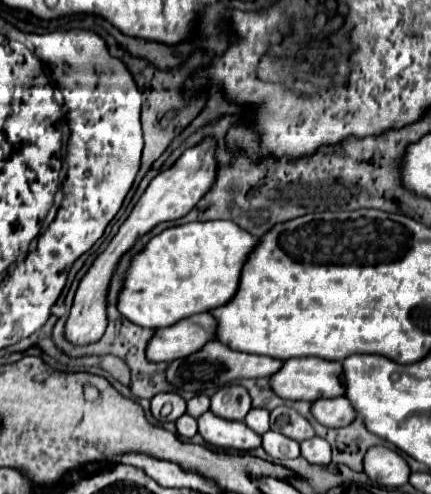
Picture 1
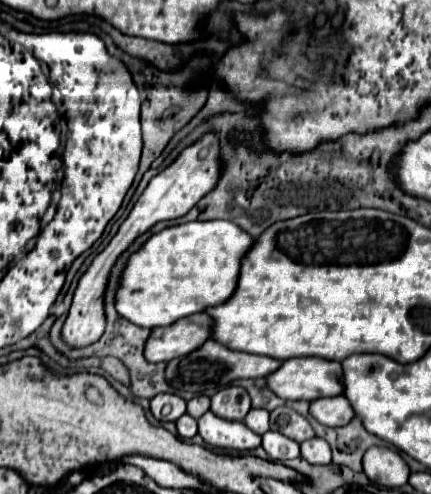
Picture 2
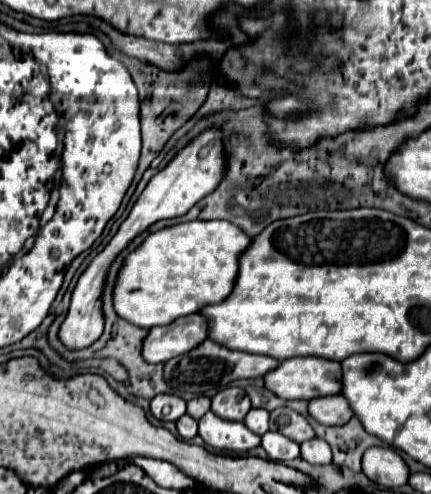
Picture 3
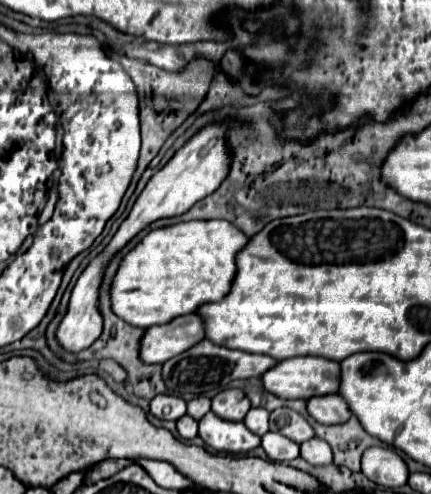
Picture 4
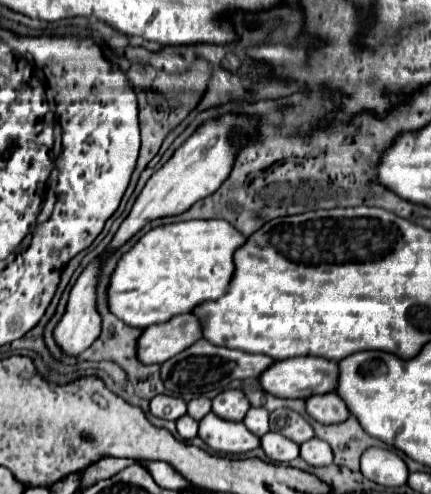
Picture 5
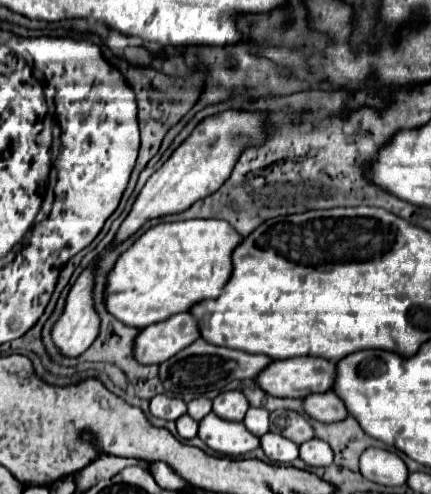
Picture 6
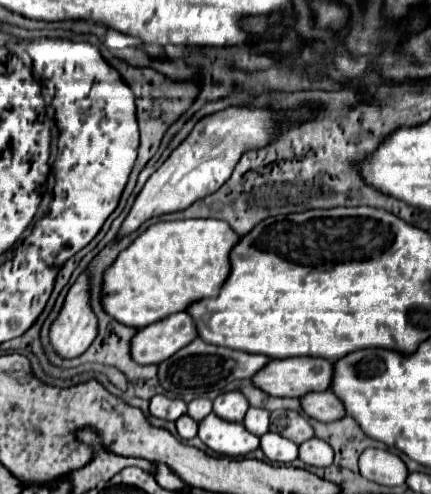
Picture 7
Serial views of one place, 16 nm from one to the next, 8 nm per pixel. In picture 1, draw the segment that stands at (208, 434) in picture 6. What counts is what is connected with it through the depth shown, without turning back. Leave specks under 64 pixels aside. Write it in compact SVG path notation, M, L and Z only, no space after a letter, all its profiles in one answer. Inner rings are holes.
M210 410L198 418L198 432L208 444L226 450L252 450L262 444L262 436L252 432L244 422L218 418Z

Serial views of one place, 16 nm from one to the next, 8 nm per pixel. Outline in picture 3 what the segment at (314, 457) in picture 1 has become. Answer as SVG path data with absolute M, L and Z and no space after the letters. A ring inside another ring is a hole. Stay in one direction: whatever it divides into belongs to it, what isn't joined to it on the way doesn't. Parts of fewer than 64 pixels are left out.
M312 438L300 444L302 458L310 464L332 464L332 452L326 440L322 438Z

